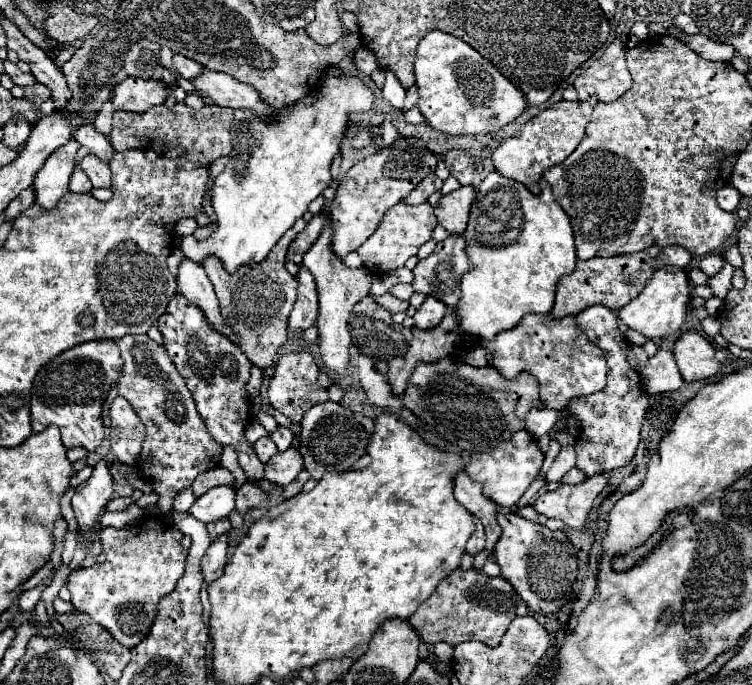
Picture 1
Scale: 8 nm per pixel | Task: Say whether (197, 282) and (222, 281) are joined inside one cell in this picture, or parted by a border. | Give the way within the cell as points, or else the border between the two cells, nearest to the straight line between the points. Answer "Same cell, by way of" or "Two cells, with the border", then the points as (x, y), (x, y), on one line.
Two cells, with the border (202, 263), (211, 284), (213, 284), (217, 300), (219, 301), (221, 316), (223, 316), (225, 324), (231, 328), (233, 334), (238, 338), (237, 343)

